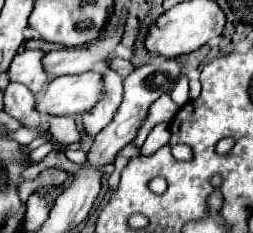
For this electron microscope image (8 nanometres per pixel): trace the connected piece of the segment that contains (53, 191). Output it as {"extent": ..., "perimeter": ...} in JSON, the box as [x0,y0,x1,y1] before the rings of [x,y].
{"extent":[34,184,64,208],"perimeter":[[[60,184],[60,186],[44,186],[44,188],[40,188],[40,190],[36,190],[34,194],[38,194],[38,196],[42,196],[48,204],[50,204],[50,208],[54,206],[54,202],[56,202],[56,198],[60,196],[64,192],[64,186]]]}

